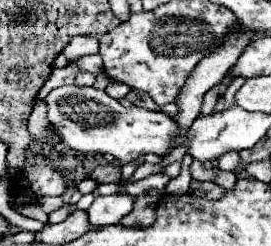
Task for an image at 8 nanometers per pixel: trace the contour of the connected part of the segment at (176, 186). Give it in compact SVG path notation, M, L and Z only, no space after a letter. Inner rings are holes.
M185 155L185 157L183 157L183 165L181 165L181 173L179 173L179 177L171 179L169 185L165 187L165 191L167 191L169 195L183 195L183 193L189 191L189 183L191 183L189 165L191 165L191 157Z

